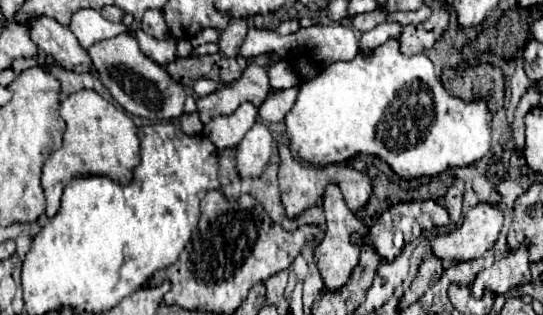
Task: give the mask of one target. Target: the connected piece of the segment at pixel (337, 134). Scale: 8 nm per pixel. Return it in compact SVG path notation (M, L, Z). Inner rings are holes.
M388 39L372 55L358 53L352 61L328 65L298 91L292 109L284 117L290 149L310 165L332 165L356 155L376 155L406 181L438 175L446 167L466 167L480 161L490 151L490 113L486 101L466 103L452 97L432 69L434 65L424 53L410 57L400 53L398 39Z

